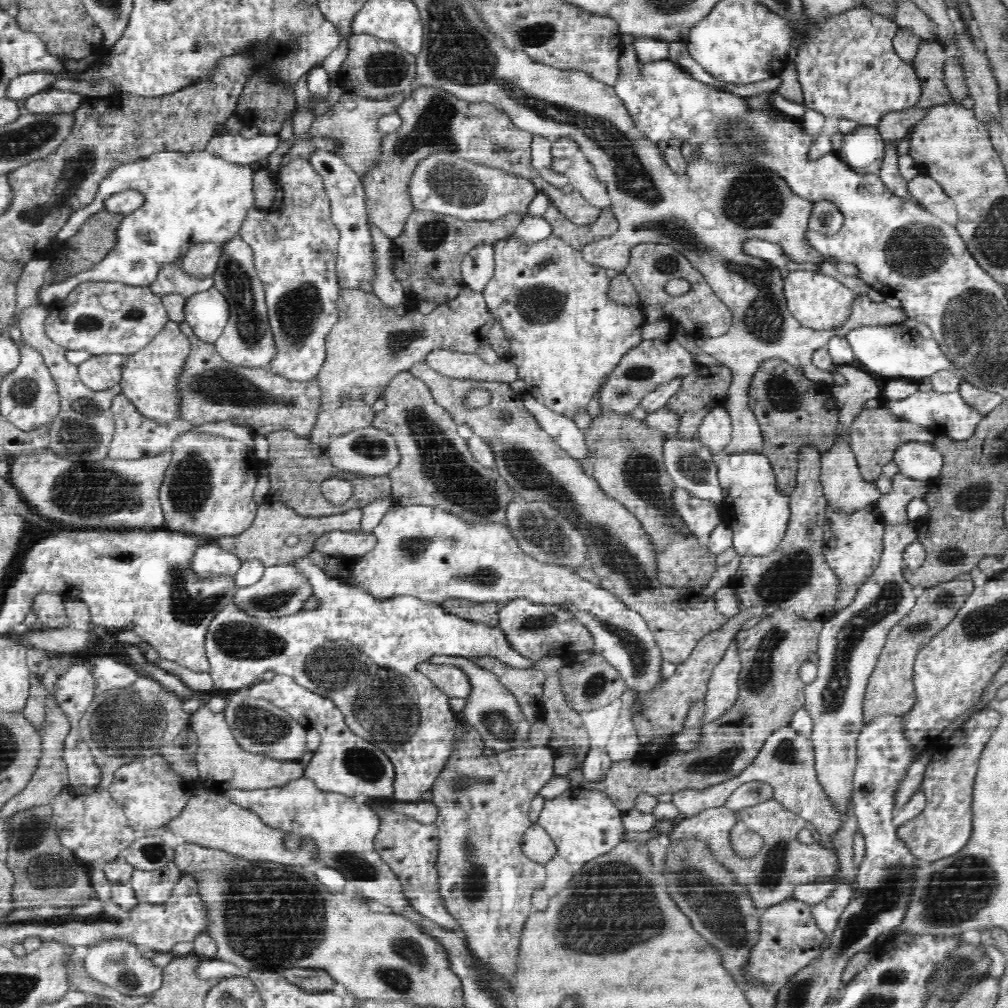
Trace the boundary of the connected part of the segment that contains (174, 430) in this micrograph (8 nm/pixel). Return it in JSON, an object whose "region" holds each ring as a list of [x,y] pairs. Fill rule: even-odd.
{"region":[[[123,393],[112,401],[111,412],[115,419],[115,432],[112,443],[109,445],[108,456],[113,460],[139,460],[144,456],[154,456],[172,446],[181,433],[194,429],[194,426],[182,418],[173,420],[172,423],[157,422],[144,417],[136,406],[132,405]]]}

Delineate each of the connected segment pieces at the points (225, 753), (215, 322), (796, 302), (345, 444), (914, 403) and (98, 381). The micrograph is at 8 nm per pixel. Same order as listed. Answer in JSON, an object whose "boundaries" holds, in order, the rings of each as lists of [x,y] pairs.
{"boundaries":[[[[205,700],[189,716],[189,726],[190,730],[194,731],[198,743],[198,752],[194,754],[194,762],[199,772],[198,779],[206,786],[246,790],[274,788],[299,779],[306,770],[299,760],[280,760],[278,757],[268,757],[242,748],[231,732],[225,714],[212,712]]],[[[214,286],[187,299],[184,312],[196,336],[210,344],[216,342],[230,318],[227,297]]],[[[807,270],[790,271],[783,279],[783,293],[791,315],[800,324],[820,330],[832,330],[843,325],[850,318],[853,300],[858,295],[836,278]]],[[[372,426],[353,429],[352,432],[337,437],[325,450],[333,467],[350,475],[389,476],[390,472],[401,464],[396,440],[388,432]]],[[[916,392],[913,396],[905,397],[904,400],[888,400],[883,407],[890,415],[902,419],[908,423],[916,424],[930,430],[934,436],[946,435],[952,440],[968,440],[974,436],[978,424],[983,419],[979,410],[964,401],[962,394],[956,392]]],[[[100,354],[92,355],[86,362],[77,365],[79,377],[88,388],[103,391],[118,385],[124,372],[128,355]]]]}

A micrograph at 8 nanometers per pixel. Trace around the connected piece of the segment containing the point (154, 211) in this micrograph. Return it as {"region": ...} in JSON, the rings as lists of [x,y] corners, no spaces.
{"region":[[[162,151],[155,155],[126,163],[113,168],[112,174],[100,183],[100,188],[130,188],[144,194],[144,205],[125,215],[117,228],[117,241],[114,248],[92,268],[68,276],[62,282],[45,283],[37,290],[37,298],[46,306],[52,301],[63,299],[84,282],[117,282],[133,287],[144,287],[154,283],[160,270],[172,262],[182,260],[184,254],[200,243],[224,243],[230,237],[239,236],[241,222],[248,210],[256,205],[252,193],[253,171],[250,165],[237,165],[208,151],[174,152]]]}

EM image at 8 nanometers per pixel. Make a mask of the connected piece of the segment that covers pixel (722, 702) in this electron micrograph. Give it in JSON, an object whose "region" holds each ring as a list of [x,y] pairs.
{"region":[[[734,638],[720,662],[714,666],[713,676],[708,682],[702,726],[716,720],[736,701],[740,672],[741,660]]]}

